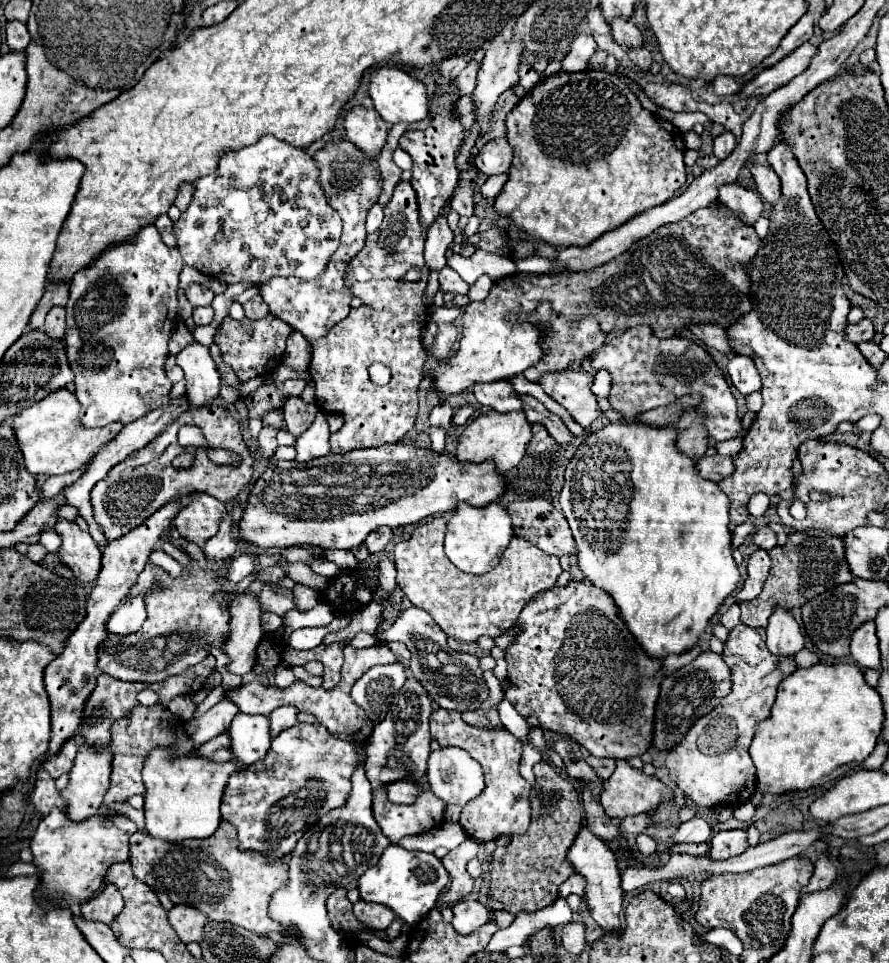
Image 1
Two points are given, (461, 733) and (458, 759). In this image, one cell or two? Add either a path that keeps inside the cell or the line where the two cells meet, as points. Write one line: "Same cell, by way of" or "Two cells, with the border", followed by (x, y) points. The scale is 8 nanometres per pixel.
Two cells, with the border (442, 747), (457, 746), (458, 748), (463, 748), (483, 768), (485, 786), (481, 795), (475, 797), (472, 803), (462, 807)

